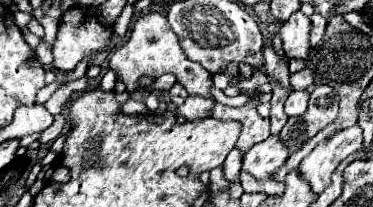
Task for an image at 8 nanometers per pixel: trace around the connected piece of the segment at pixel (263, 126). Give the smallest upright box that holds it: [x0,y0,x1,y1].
[213,103,271,153]

